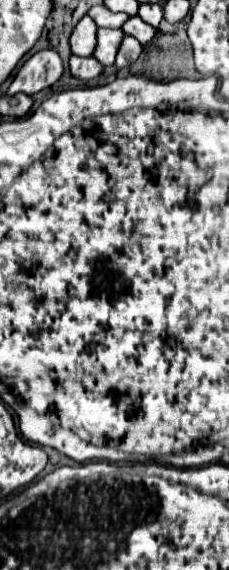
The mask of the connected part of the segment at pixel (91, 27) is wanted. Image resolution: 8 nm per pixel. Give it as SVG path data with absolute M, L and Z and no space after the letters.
M89 16L79 20L69 38L71 52L75 56L91 56L95 48L95 32L97 32L97 26Z

